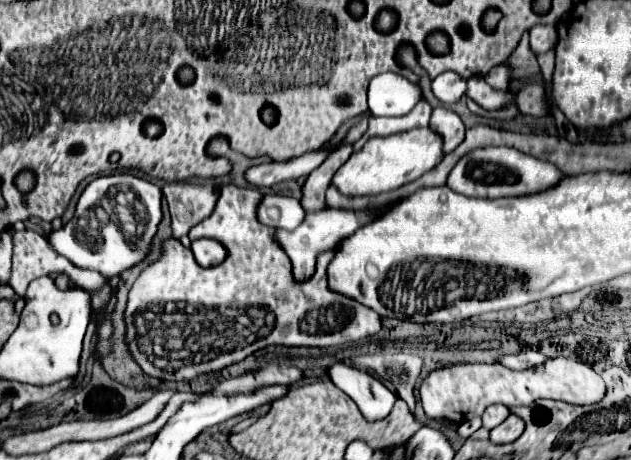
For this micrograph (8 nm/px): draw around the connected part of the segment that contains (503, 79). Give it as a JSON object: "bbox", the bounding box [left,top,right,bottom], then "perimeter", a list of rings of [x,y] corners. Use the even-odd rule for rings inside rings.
{"bbox":[485,63,513,91],"perimeter":[[[499,63],[485,75],[485,81],[497,91],[507,91],[509,81],[511,81],[511,71],[513,71],[513,67],[509,63]]]}

